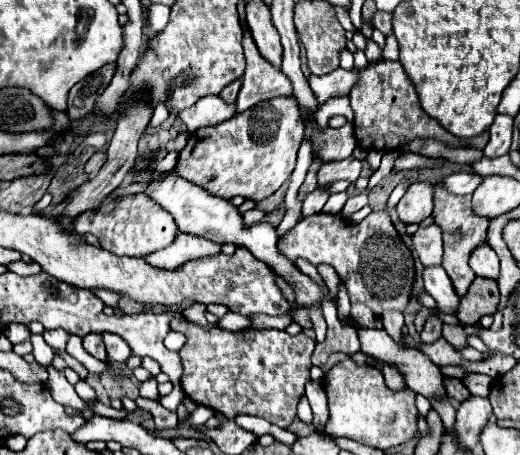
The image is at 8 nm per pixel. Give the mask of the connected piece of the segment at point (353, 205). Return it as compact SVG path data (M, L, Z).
M365 193L358 194L353 197L349 197L346 204L344 205L341 213L344 217L349 217L353 213L359 211L368 204L368 196Z

